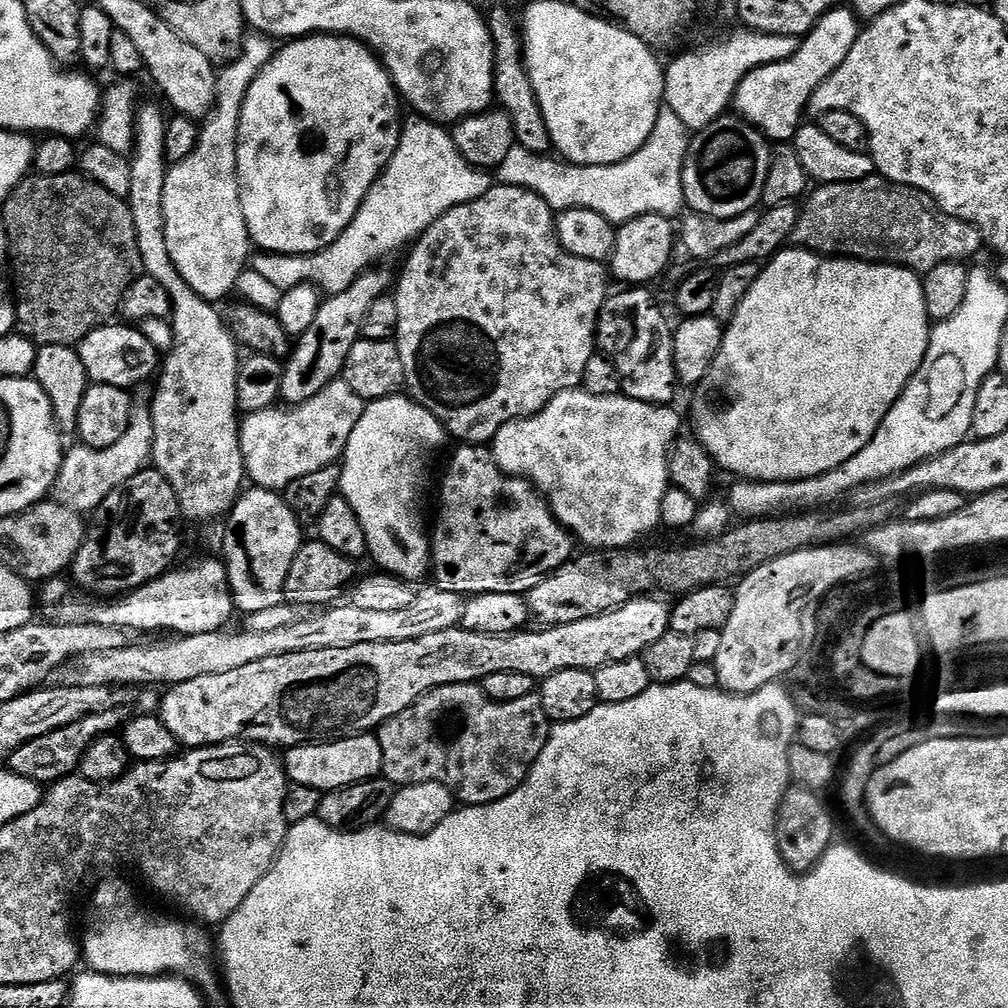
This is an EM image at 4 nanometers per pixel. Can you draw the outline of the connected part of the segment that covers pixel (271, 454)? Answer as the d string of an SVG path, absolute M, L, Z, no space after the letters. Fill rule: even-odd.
M341 379L333 380L314 398L303 400L300 404L288 407L273 406L257 412L247 413L240 421L240 445L244 455L244 470L247 479L257 488L283 490L298 478L306 474L314 474L314 470L322 470L327 464L335 464L343 457L346 446L350 442L350 434L354 434L354 426L358 426L358 418L362 418L366 401L348 383Z

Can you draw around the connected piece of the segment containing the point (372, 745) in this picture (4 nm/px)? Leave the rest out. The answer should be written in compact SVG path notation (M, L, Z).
M357 734L345 736L343 740L297 744L287 749L282 759L284 771L293 785L313 787L321 794L333 792L342 786L375 780L384 770L382 746L379 735L376 734Z

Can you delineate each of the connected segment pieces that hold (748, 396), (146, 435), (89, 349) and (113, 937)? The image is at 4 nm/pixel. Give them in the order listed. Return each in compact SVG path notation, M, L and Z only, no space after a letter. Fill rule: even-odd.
M795 246L785 247L761 267L758 282L754 282L754 286L750 286L750 294L746 294L746 298L742 298L742 306L738 306L738 314L734 314L734 318L724 329L724 341L718 350L718 358L714 358L714 366L710 366L706 378L695 389L696 397L692 400L692 420L696 423L695 439L699 440L701 446L712 455L712 459L716 461L717 465L723 471L725 468L726 471L733 472L733 477L741 480L760 480L763 484L773 484L774 482L782 482L783 480L805 480L806 478L814 478L815 476L826 474L830 470L842 466L842 462L854 458L854 454L858 454L858 450L862 450L862 446L866 446L870 442L870 438L876 433L878 426L884 421L886 414L892 409L896 399L904 393L905 386L911 382L914 373L922 366L922 362L926 358L929 339L930 321L928 311L926 310L924 282L912 269L902 268L899 264L878 264L867 260L854 260L838 256L821 256L819 252L810 252L807 248L797 248Z
M137 407L132 413L132 421L126 430L126 434L122 434L122 438L118 438L118 442L114 442L114 446L106 446L105 448L85 448L83 446L69 447L64 453L64 461L60 467L60 473L56 479L56 487L54 496L59 503L64 504L67 508L73 508L81 514L91 514L95 512L109 494L118 486L122 486L130 478L134 478L134 474L138 474L152 459L152 443L154 442L154 426L152 425L152 413L147 407Z
M128 322L116 323L101 324L99 328L86 334L86 338L80 340L78 351L92 384L132 390L135 389L135 384L150 379L152 375L153 379L157 375L162 364L162 352L150 338L146 338L146 334L140 332L139 327Z
M104 880L96 888L92 896L92 921L88 924L84 936L82 932L82 960L93 972L101 972L103 976L138 976L151 978L175 974L187 978L197 985L203 986L212 980L212 964L208 955L213 955L214 944L208 941L208 936L199 923L187 919L167 920L164 916L155 916L147 912L138 901L132 897L132 892L120 880Z

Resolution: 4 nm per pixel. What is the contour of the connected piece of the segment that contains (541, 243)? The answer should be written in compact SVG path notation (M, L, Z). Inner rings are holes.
M494 186L486 194L482 194L482 198L446 210L446 214L434 221L420 235L420 239L411 245L408 254L408 261L405 262L400 276L398 272L398 279L394 284L394 295L398 302L398 326L394 339L398 354L402 354L404 382L412 399L434 413L455 439L457 436L457 441L487 445L496 437L498 430L506 426L506 422L519 420L521 416L533 416L546 407L559 392L583 385L586 362L590 362L590 358L598 352L596 324L600 321L604 301L610 295L610 276L601 261L578 258L562 247L556 233L554 209L541 196L519 186Z

